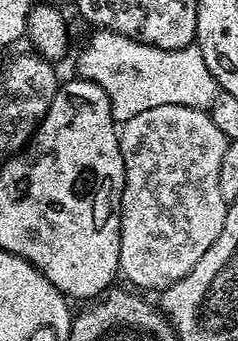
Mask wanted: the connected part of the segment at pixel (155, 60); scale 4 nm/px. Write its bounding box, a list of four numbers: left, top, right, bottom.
[77,28,220,122]

